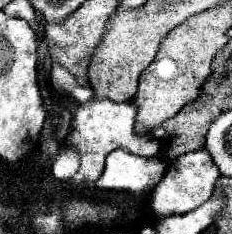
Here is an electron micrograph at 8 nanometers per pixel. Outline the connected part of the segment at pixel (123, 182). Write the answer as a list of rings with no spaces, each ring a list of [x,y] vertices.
[[[115,149],[107,155],[105,169],[95,185],[99,189],[131,191],[141,195],[161,181],[165,169],[165,163],[159,159],[145,159],[127,149]]]

